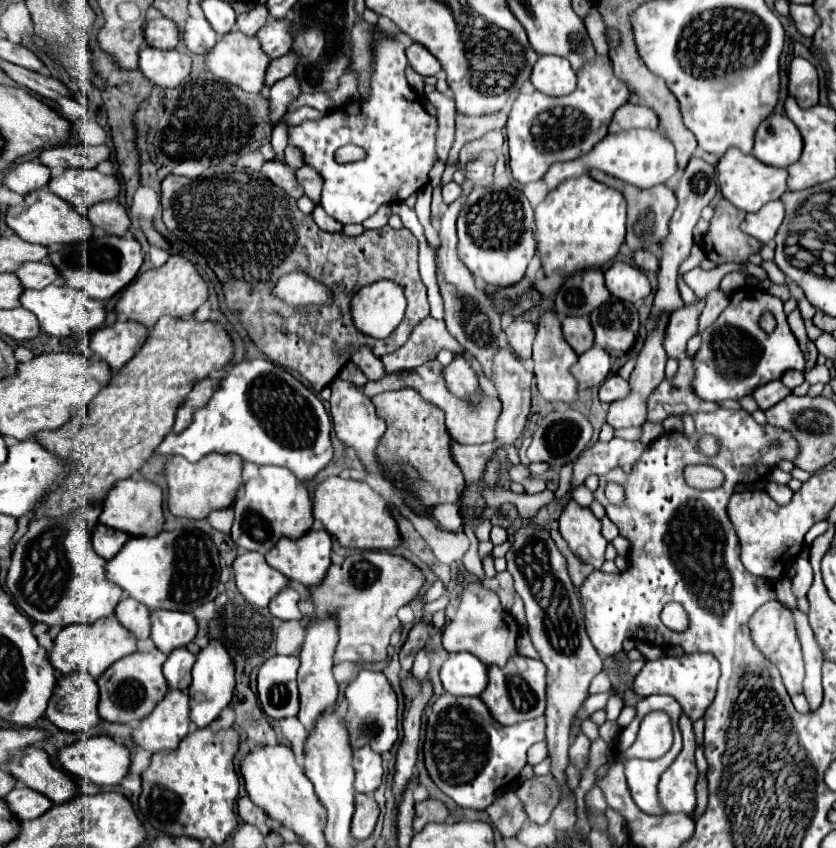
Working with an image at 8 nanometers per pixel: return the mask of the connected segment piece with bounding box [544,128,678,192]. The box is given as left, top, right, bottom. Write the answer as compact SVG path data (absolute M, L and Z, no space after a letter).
M634 128L634 130L604 136L604 140L598 142L590 154L586 154L578 160L552 164L544 176L548 192L552 192L562 180L566 180L570 176L586 174L588 168L598 168L598 170L608 172L608 174L612 174L632 186L638 186L638 188L652 188L656 184L664 184L668 180L668 176L674 176L678 172L678 162L676 162L674 144L660 130Z

